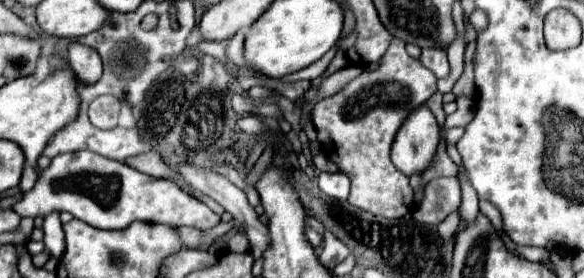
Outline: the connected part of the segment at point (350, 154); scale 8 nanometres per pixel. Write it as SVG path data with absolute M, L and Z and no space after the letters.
M393 39L387 53L381 59L379 69L363 71L347 87L343 87L331 97L321 99L313 107L313 125L321 141L321 151L339 167L341 173L345 173L351 179L351 193L347 199L351 205L357 205L359 209L387 219L399 219L411 213L411 205L415 207L415 201L413 191L409 187L409 179L395 169L395 165L389 159L389 151L403 121L411 115L411 111L421 107L437 91L435 81L437 77L433 77L433 73L429 73L429 69L425 69L425 65L421 65L419 59L407 55L405 43Z

